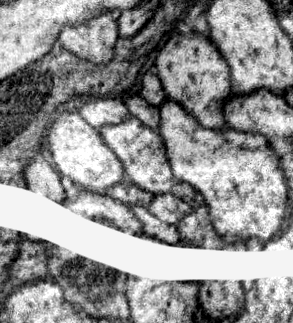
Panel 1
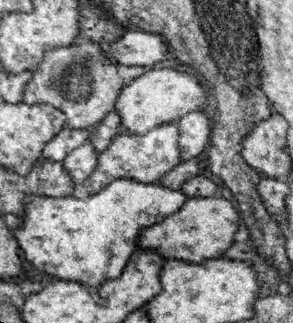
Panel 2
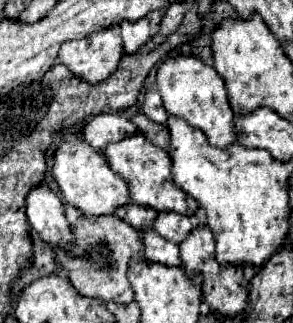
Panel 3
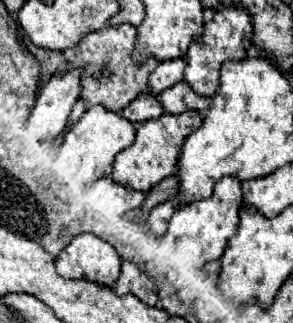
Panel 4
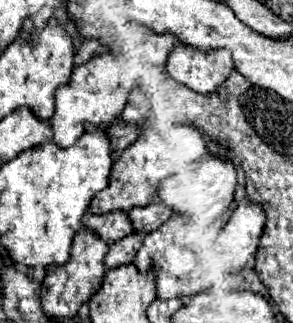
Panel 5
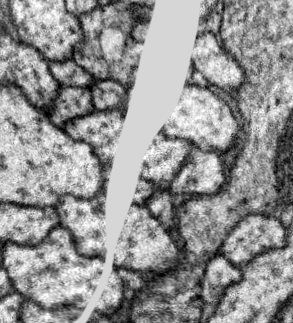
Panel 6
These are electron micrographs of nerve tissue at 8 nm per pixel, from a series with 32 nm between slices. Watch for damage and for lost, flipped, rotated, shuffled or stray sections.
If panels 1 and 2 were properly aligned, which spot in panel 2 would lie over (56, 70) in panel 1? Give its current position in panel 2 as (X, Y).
(251, 102)

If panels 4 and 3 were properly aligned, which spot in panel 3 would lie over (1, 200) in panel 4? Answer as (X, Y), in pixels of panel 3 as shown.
(7, 120)

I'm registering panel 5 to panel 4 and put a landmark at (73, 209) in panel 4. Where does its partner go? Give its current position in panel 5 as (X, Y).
(217, 115)

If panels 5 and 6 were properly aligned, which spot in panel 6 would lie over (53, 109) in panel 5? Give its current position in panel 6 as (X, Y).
(72, 236)

